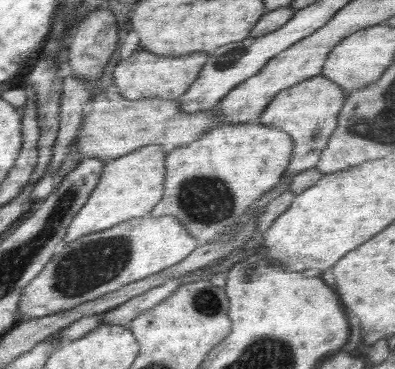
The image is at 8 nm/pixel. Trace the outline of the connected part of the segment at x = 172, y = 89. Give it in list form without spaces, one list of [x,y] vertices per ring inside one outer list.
[[[138,46],[130,57],[118,62],[114,68],[113,82],[126,100],[144,98],[174,100],[185,94],[201,72],[208,57],[209,54],[206,52],[193,52],[186,56],[158,56]]]

